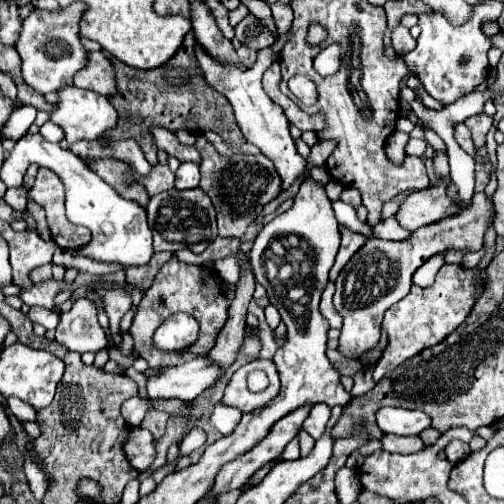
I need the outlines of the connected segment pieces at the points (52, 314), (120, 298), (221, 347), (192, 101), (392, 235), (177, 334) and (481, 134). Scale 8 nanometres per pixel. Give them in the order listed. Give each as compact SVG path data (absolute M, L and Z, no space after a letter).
M40 308L40 324L46 326L48 330L54 330L58 326L58 312L56 310L46 310L46 308Z
M110 288L110 292L96 292L104 300L104 310L110 318L110 330L114 334L120 334L120 318L130 310L132 300L126 296L126 292L118 288Z
M246 260L244 274L240 276L240 282L236 284L236 296L230 304L228 320L226 320L222 332L218 334L216 346L208 354L208 358L212 358L214 362L220 362L224 370L234 364L238 348L242 344L242 336L244 336L244 328L246 328L246 312L248 312L248 304L254 294L254 286L256 286L256 278Z
M190 30L184 38L182 48L176 52L176 56L170 58L170 62L166 62L164 66L154 70L130 68L118 62L116 58L112 58L108 52L104 52L116 68L116 86L120 92L118 96L110 98L112 106L118 110L120 120L118 120L118 126L108 132L108 136L114 140L118 138L138 140L146 160L152 166L158 164L156 160L158 148L150 136L150 126L154 124L160 124L168 128L170 132L178 132L180 128L190 130L194 134L212 130L212 132L218 132L230 146L242 146L246 142L246 138L242 136L234 120L234 110L230 108L230 102L220 92L214 92L214 88L206 84L202 70L198 68L198 60L194 60L194 44L196 44L196 38L194 38L194 32Z
M390 216L386 218L382 224L378 224L374 228L374 236L376 238L382 238L382 240L408 240L410 238L410 230L402 228L396 220L396 216Z
M174 314L154 334L156 348L182 350L198 338L198 322L188 314Z
M484 112L472 116L472 118L468 118L468 120L464 122L464 124L470 128L476 146L484 146L484 144L486 144L486 134L488 134L488 130L492 128L492 122L494 122L492 116L486 116Z

